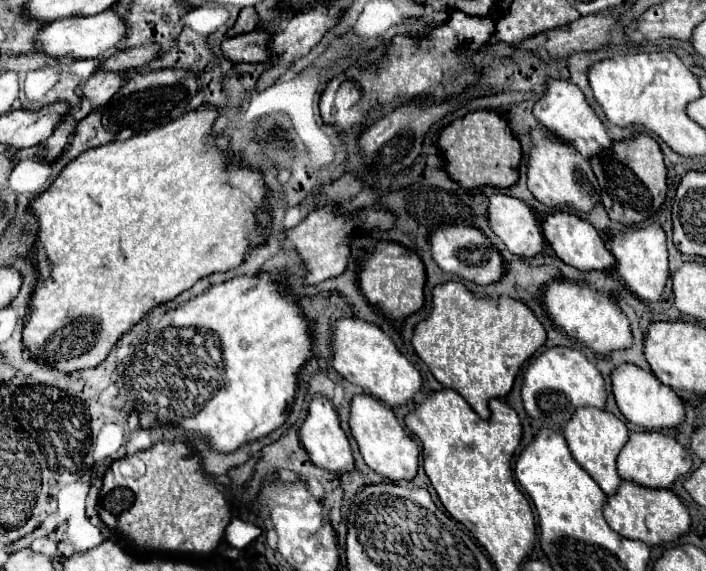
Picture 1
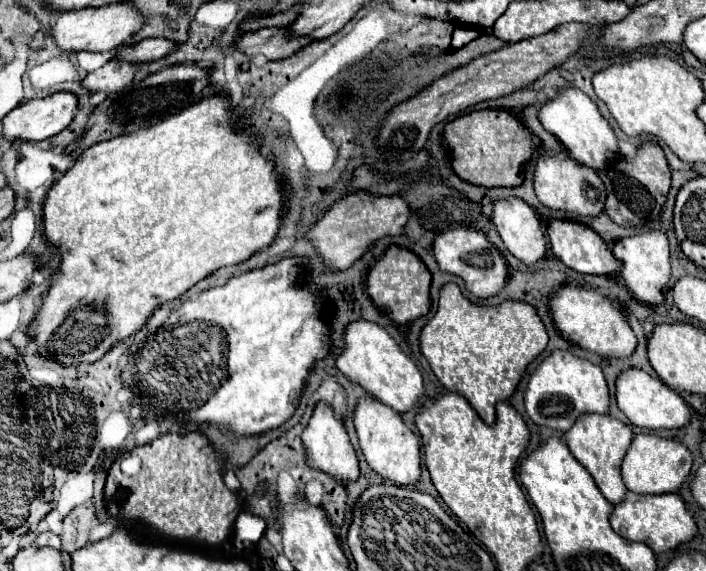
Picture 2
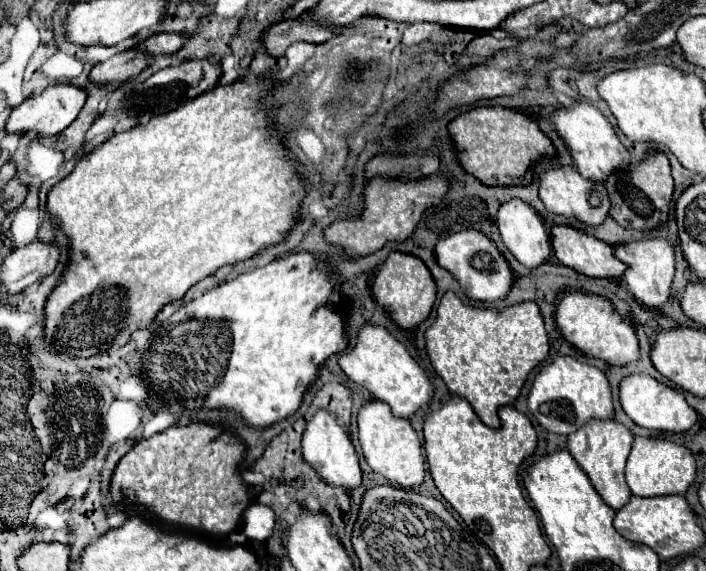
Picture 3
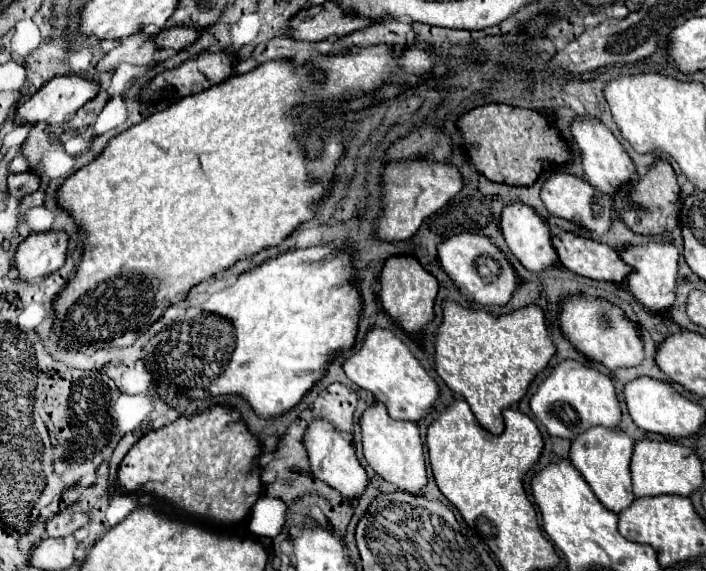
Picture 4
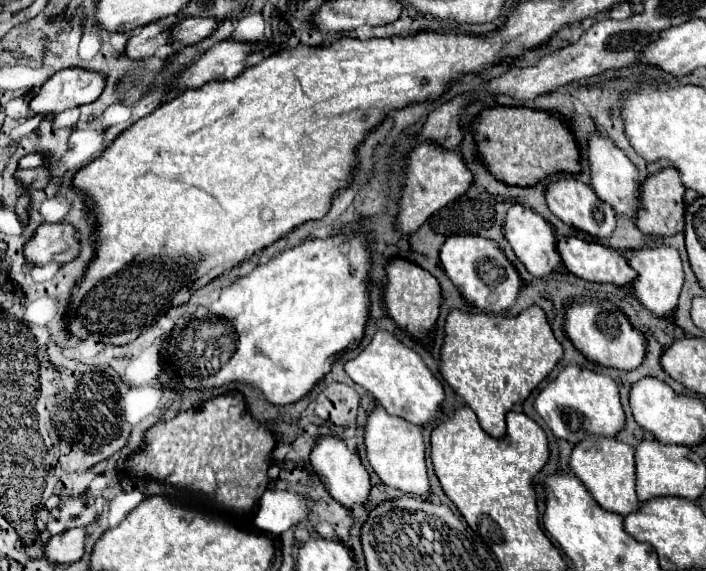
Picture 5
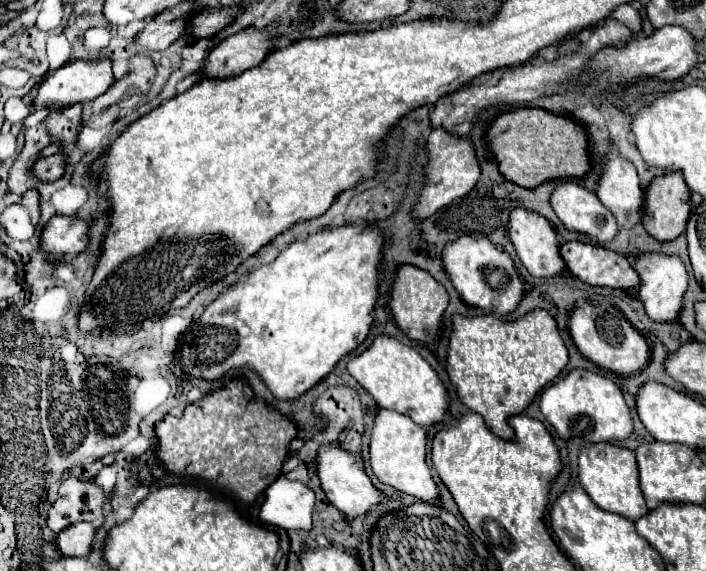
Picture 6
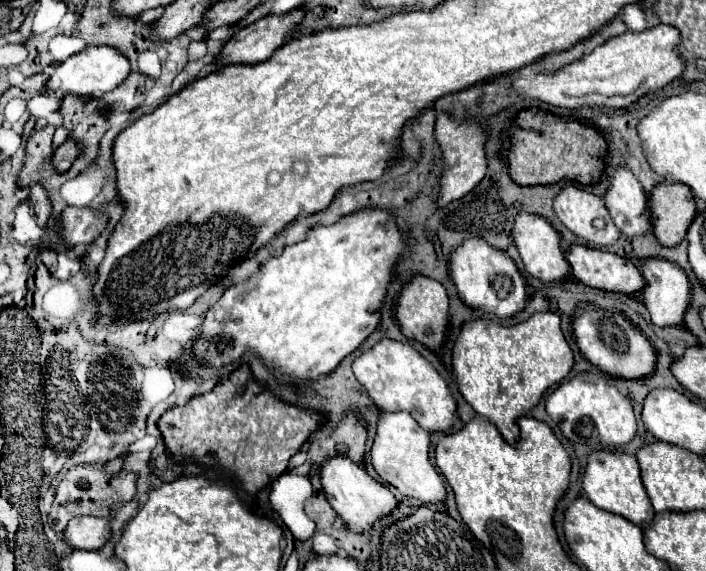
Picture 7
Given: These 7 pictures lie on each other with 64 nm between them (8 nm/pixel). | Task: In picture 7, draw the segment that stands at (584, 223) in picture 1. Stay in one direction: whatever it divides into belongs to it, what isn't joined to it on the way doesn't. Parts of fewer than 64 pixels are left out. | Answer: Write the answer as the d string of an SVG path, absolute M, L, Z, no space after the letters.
M572 244L564 256L572 268L572 274L586 286L624 294L638 292L644 286L638 268L628 258L618 254Z

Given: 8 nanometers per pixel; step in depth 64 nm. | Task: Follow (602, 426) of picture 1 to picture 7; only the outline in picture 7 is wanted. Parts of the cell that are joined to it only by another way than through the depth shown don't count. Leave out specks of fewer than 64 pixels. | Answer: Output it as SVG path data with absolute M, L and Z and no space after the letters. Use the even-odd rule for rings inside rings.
M594 450L586 456L586 470L582 476L582 492L584 496L596 504L602 510L608 510L612 514L624 516L630 522L636 522L638 526L652 522L654 510L646 496L646 490L640 480L640 468L636 462L636 456L616 452L616 450ZM598 462L598 466L594 466Z

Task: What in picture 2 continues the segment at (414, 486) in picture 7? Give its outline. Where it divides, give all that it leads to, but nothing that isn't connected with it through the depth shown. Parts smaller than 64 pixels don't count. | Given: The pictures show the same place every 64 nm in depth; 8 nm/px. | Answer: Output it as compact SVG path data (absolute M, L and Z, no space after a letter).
M372 396L358 398L354 410L354 428L360 440L360 450L368 466L398 486L408 486L420 478L420 442L416 434L402 422L400 414Z

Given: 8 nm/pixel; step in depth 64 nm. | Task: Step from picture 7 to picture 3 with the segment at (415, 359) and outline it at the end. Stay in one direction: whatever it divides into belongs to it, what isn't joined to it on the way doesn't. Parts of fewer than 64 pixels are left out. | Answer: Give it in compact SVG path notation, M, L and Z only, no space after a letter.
M364 324L356 334L356 344L338 360L342 372L356 384L368 388L372 398L386 402L394 416L410 418L420 406L428 404L432 386L424 370L414 362L408 350L382 326Z

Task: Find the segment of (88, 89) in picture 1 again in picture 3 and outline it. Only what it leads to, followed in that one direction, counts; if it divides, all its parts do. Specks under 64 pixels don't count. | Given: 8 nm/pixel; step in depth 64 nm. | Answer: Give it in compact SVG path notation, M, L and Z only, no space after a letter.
M130 48L130 50L114 54L106 62L94 66L90 72L90 82L102 84L102 86L110 86L114 82L124 84L124 82L130 82L132 78L136 78L146 68L146 64L148 64L148 56Z

